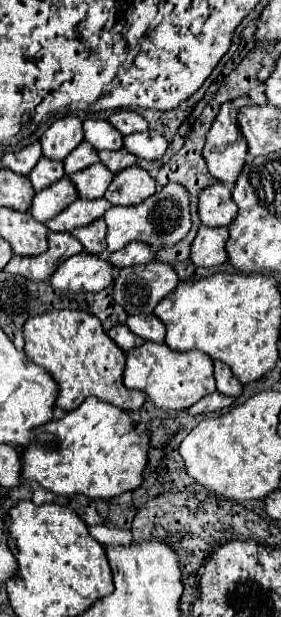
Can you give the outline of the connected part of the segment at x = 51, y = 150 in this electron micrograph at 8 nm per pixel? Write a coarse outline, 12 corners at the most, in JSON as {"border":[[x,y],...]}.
{"border":[[60,118],[40,138],[42,154],[64,160],[82,140],[82,122]]}

